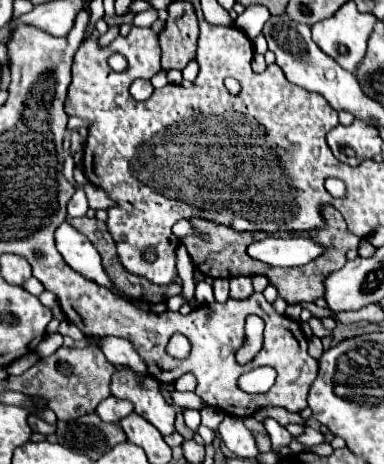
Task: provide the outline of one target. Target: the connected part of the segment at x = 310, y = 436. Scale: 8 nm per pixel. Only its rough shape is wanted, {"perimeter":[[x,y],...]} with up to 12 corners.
{"perimeter":[[306,426],[304,434],[298,436],[298,442],[306,448],[322,444],[322,432]]}

